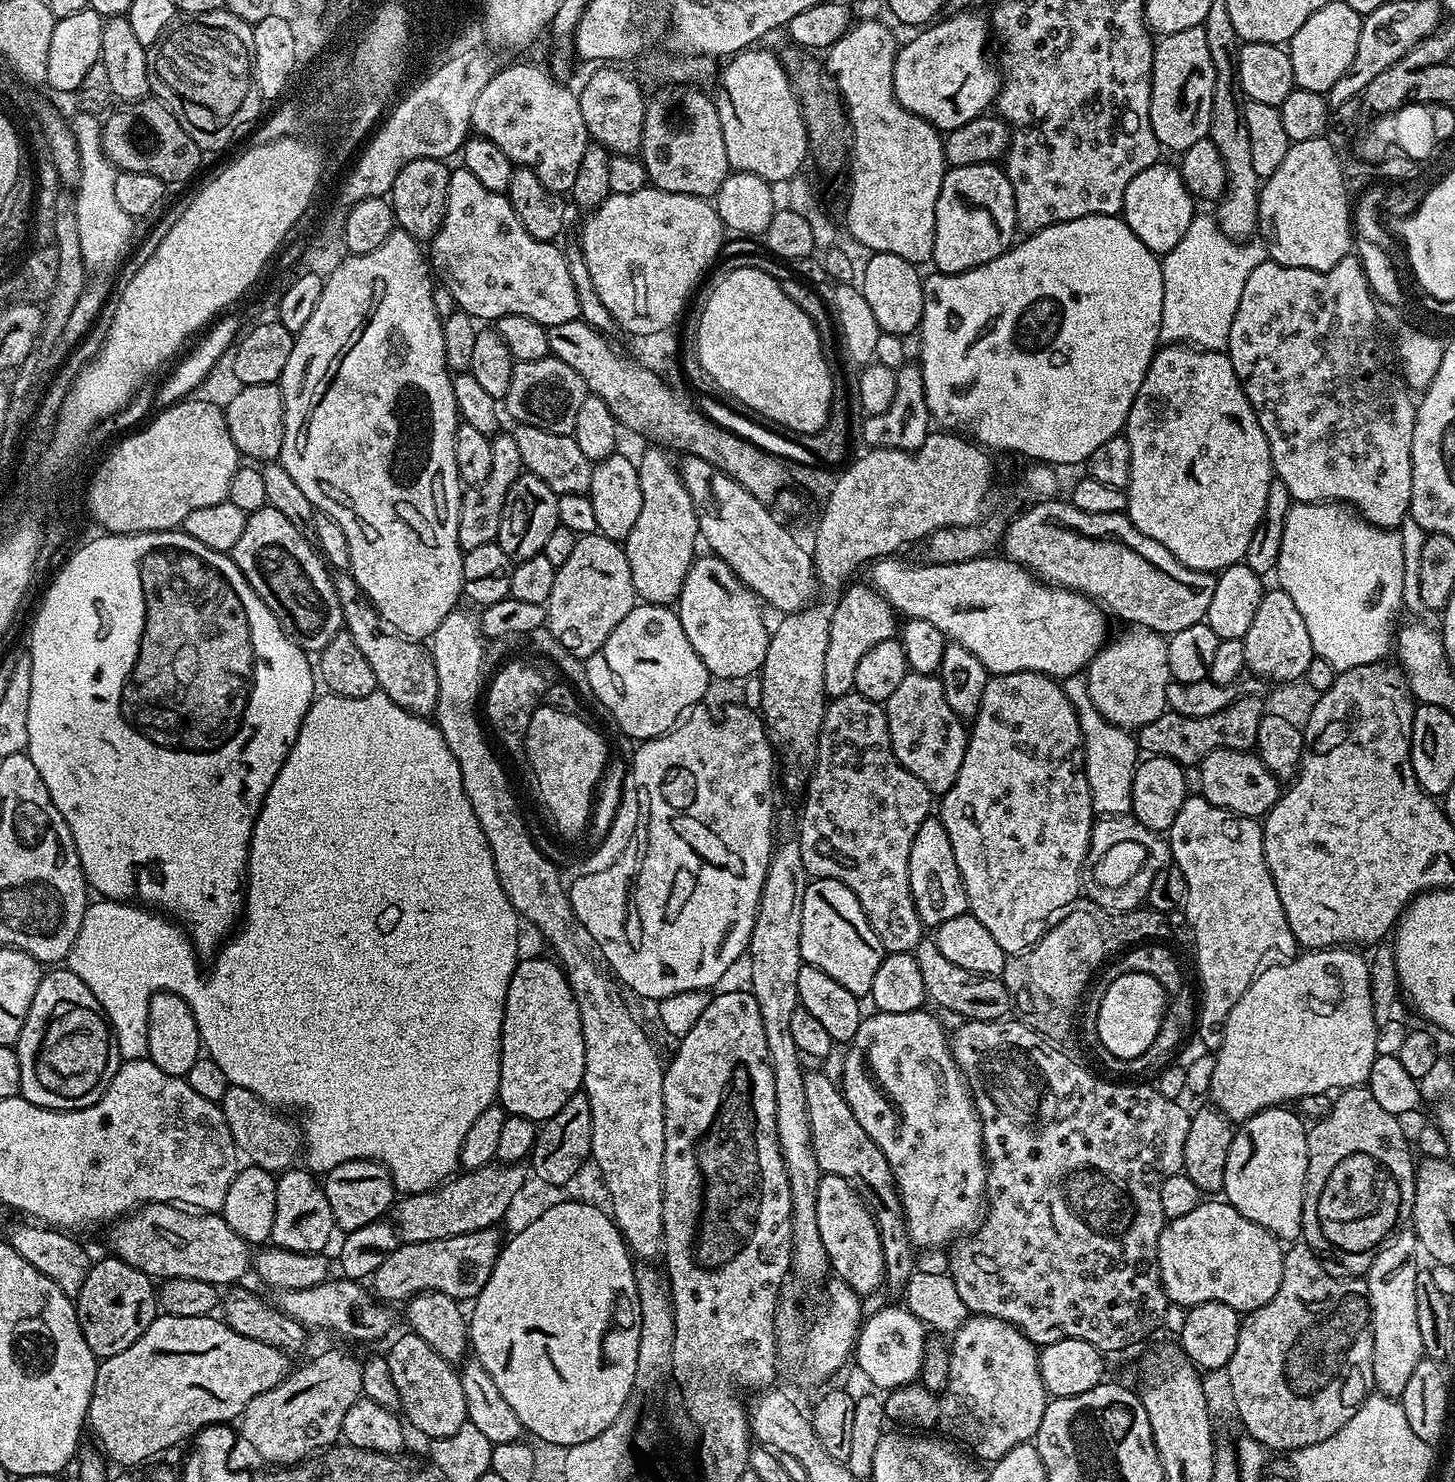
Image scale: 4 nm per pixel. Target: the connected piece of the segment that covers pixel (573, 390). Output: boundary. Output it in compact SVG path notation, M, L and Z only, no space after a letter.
M557 356L538 358L538 362L516 362L512 366L510 390L502 404L513 416L516 424L538 426L538 430L550 430L554 434L572 435L574 422L578 422L578 410L589 395L586 382L574 366L562 362Z

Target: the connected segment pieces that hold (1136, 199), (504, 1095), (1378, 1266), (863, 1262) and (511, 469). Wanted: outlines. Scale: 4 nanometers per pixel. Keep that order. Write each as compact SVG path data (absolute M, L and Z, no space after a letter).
M1164 163L1151 164L1146 170L1142 170L1142 174L1133 178L1130 186L1126 186L1122 209L1122 219L1128 223L1130 230L1134 230L1134 234L1142 238L1147 248L1157 254L1169 252L1174 250L1174 246L1178 246L1194 215L1194 198L1188 193L1188 188L1180 177L1179 167L1172 165L1171 168Z
M521 959L510 978L510 990L506 990L498 1103L509 1116L543 1122L554 1118L583 1083L582 1022L568 976L555 959Z
M1401 1230L1397 1232L1392 1243L1384 1245L1384 1249L1376 1255L1366 1273L1374 1338L1372 1382L1375 1391L1382 1396L1403 1397L1406 1382L1410 1382L1410 1374L1414 1374L1414 1366L1425 1359L1422 1333L1418 1331L1416 1252L1418 1254L1416 1233L1412 1230Z
M821 1175L817 1186L817 1222L828 1263L838 1279L862 1298L882 1288L885 1278L879 1228L863 1198L841 1177Z
M504 430L491 437L490 474L486 474L486 482L474 484L463 489L458 514L458 542L464 552L474 550L474 546L486 546L493 543L498 534L498 526L502 522L502 506L506 506L506 494L510 494L510 486L525 471L522 453L518 451L518 442L511 431Z

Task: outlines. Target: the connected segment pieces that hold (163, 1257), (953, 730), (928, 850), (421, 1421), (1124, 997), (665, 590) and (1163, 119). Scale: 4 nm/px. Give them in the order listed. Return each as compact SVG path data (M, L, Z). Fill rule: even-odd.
M175 1204L143 1205L120 1217L108 1230L109 1249L117 1258L161 1281L198 1278L198 1282L236 1286L247 1272L249 1275L254 1260L250 1245L226 1226L223 1215L201 1214Z
M909 671L902 678L898 690L890 694L886 711L890 742L902 767L910 770L914 778L922 778L924 785L934 794L950 790L950 786L954 786L954 778L958 778L958 770L962 770L969 729L946 702L939 675Z
M938 818L923 820L918 826L918 834L914 834L914 846L910 846L910 890L920 915L920 921L926 926L950 922L950 918L958 918L968 912L964 880L960 876L958 862L954 862L954 850L950 846L950 834L946 834L946 826L942 826L942 822Z
M413 1334L400 1336L386 1350L390 1375L400 1399L399 1411L429 1441L446 1438L468 1419L466 1394L462 1394L460 1373L422 1338Z
M1131 972L1115 978L1102 996L1097 1014L1097 1038L1099 1047L1110 1050L1119 1060L1138 1058L1154 1042L1158 1030L1162 1026L1166 993L1158 978L1150 978L1150 974Z
M648 446L641 454L636 469L642 486L642 514L634 522L634 530L622 541L626 558L630 562L630 578L634 578L637 597L646 604L672 606L679 601L686 574L697 559L696 540L701 539L698 518L690 490L686 490L680 477L673 453L664 446Z
M1201 26L1190 30L1178 30L1169 36L1160 36L1152 49L1152 89L1150 90L1150 126L1161 149L1173 148L1183 154L1194 142L1208 136L1212 117L1212 99L1216 85L1214 62L1210 58L1210 45L1206 42L1206 30Z

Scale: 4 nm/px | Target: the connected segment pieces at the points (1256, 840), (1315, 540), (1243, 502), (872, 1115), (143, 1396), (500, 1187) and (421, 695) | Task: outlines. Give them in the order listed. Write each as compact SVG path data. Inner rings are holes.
M1190 794L1174 818L1174 826L1166 833L1170 860L1182 870L1186 878L1186 902L1182 916L1192 927L1192 940L1196 943L1196 972L1200 975L1198 1000L1198 1037L1207 1051L1216 1054L1223 1040L1220 1029L1231 1007L1247 992L1256 976L1270 966L1287 964L1296 959L1298 945L1286 922L1286 910L1282 910L1282 898L1274 886L1274 878L1266 866L1264 853L1264 830L1259 819L1239 816L1225 808L1206 802L1199 794Z
M1333 502L1331 504L1301 504L1293 503L1290 514L1286 514L1286 530L1282 534L1282 550L1278 554L1276 571L1274 573L1275 583L1294 601L1294 606L1298 606L1298 614L1302 614L1302 622L1306 622L1306 631L1310 633L1312 651L1320 656L1330 666L1334 666L1337 673L1350 670L1354 666L1370 666L1371 664L1381 663L1384 656L1389 655L1390 649L1394 644L1394 624L1392 619L1396 616L1396 611L1400 608L1400 603L1404 600L1404 540L1400 537L1401 533L1396 530L1385 530L1375 528L1369 520L1365 520L1355 508Z
M1164 344L1152 357L1150 366L1146 370L1146 378L1142 378L1142 386L1138 386L1134 406L1130 406L1130 414L1122 434L1130 442L1130 478L1126 489L1128 493L1126 515L1133 526L1142 530L1146 538L1154 538L1154 542L1162 542L1162 546L1166 546L1166 550L1170 550L1170 554L1174 554L1174 558L1182 562L1182 566L1219 574L1224 569L1241 563L1250 546L1250 538L1254 538L1254 530L1258 530L1258 522L1262 522L1264 517L1266 494L1270 494L1270 482L1274 478L1274 473L1266 434L1262 434L1262 426L1258 426L1258 418L1242 390L1238 374L1234 374L1234 366L1227 354L1223 351L1209 352L1191 344Z
M879 1010L873 1011L873 1016L865 1015L858 1026L858 1034L847 1045L848 1053L844 1056L844 1080L842 1079L842 1091L846 1102L853 1111L854 1117L870 1138L877 1144L886 1161L890 1164L894 1182L897 1186L897 1194L900 1195L901 1204L904 1207L905 1222L908 1224L909 1238L917 1249L944 1248L955 1245L965 1236L971 1236L984 1224L986 1215L986 1193L988 1191L988 1161L984 1159L984 1139L982 1138L982 1126L980 1116L976 1113L976 1104L972 1100L972 1092L968 1088L968 1081L956 1065L952 1057L952 1045L949 1033L944 1033L940 1020L931 1016L928 1010L919 1012L907 1012L906 1014L890 1014Z
M160 1314L134 1346L99 1361L86 1424L100 1439L99 1447L113 1465L140 1464L183 1440L191 1441L201 1428L235 1421L244 1413L250 1398L266 1394L266 1390L288 1377L288 1360L289 1353L238 1334L215 1315L178 1318Z
M493 1162L484 1168L461 1171L435 1190L414 1192L397 1199L390 1212L397 1237L405 1244L434 1242L438 1238L454 1238L458 1234L499 1225L499 1220L507 1214L508 1207L524 1188L524 1172L526 1176L523 1163Z
M340 570L333 575L334 590L340 599L344 628L354 638L358 650L370 662L370 670L376 675L376 687L386 693L398 706L417 716L431 717L438 702L438 670L434 670L432 653L423 643L400 635L382 614L368 601L368 595L360 589L351 571Z

